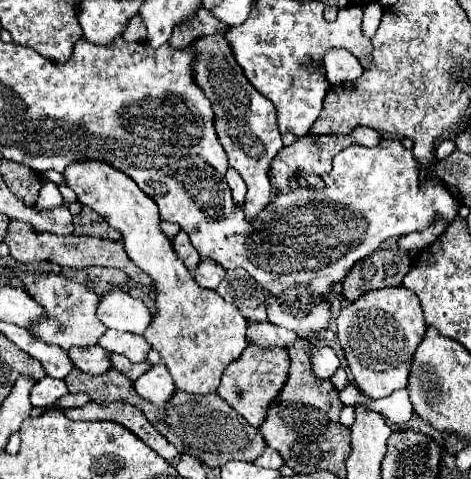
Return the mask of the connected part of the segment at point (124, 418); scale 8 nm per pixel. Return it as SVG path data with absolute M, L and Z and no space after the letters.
M90 401L84 407L76 407L76 409L66 409L64 415L72 421L114 421L124 425L126 429L130 429L138 439L142 439L150 449L154 449L162 459L172 461L174 457L178 457L178 451L172 443L168 443L144 417L144 413L140 413L136 407L128 405L128 403L94 403Z

